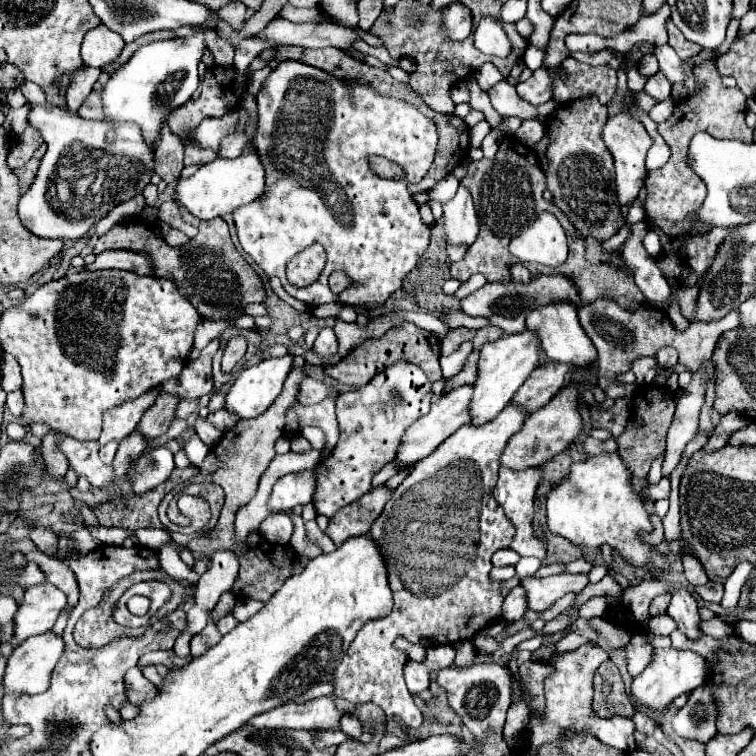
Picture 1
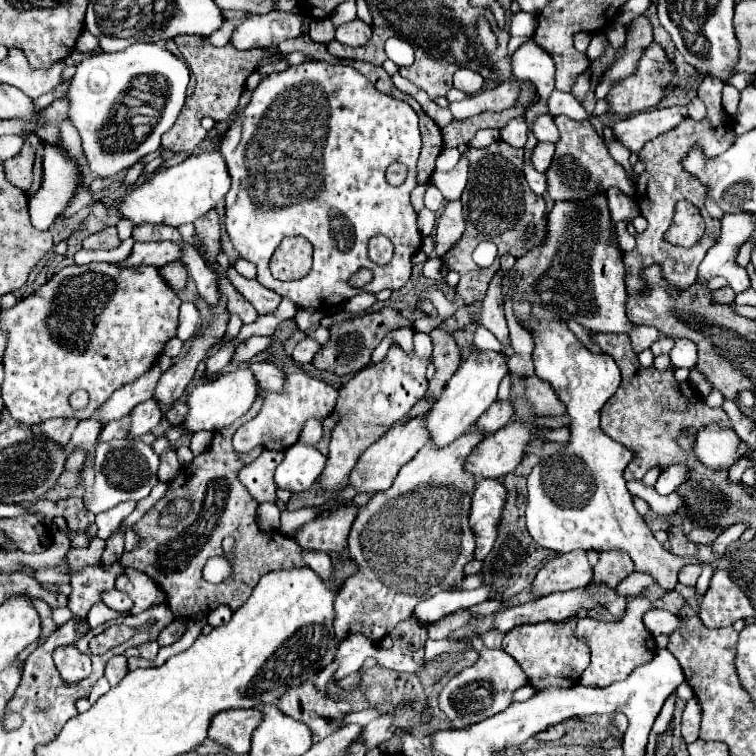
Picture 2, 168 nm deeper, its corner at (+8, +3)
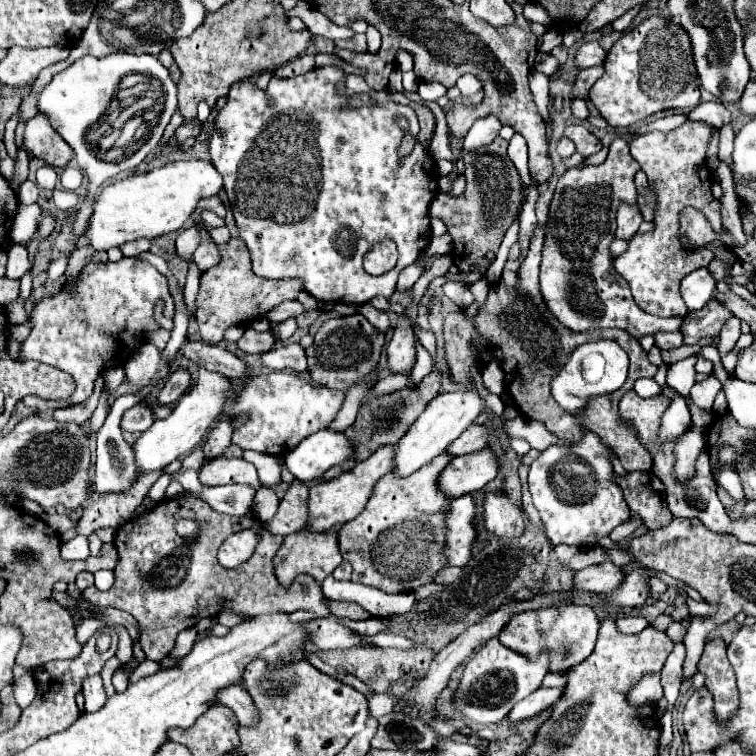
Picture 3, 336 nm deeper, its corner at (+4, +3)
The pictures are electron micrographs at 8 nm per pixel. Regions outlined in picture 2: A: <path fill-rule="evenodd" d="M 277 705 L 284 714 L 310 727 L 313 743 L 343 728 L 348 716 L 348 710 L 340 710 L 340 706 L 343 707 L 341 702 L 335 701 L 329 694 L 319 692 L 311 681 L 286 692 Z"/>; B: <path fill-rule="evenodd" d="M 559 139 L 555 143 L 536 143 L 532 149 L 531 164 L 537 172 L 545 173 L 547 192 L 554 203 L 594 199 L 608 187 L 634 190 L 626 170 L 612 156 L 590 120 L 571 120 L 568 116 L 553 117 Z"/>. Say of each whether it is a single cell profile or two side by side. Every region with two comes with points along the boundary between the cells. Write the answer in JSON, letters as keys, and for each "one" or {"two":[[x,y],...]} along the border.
{"A":"one","B":{"two":[[555,143],[553,156],[545,172]]}}

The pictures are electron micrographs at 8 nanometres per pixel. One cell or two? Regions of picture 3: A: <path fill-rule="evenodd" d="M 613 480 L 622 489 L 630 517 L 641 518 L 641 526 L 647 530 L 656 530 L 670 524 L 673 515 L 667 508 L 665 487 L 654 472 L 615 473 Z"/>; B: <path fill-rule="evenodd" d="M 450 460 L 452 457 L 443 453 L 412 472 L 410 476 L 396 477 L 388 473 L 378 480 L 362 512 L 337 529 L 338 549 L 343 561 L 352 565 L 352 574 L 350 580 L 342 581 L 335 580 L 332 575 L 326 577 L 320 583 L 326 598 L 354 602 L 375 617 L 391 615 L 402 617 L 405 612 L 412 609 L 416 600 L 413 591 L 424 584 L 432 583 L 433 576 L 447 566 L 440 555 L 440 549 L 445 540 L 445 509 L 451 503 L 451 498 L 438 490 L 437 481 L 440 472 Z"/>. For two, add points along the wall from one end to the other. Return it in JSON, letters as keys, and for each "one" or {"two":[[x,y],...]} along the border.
{"A":"one","B":{"two":[[349,580],[380,588],[390,593],[412,591]]}}

